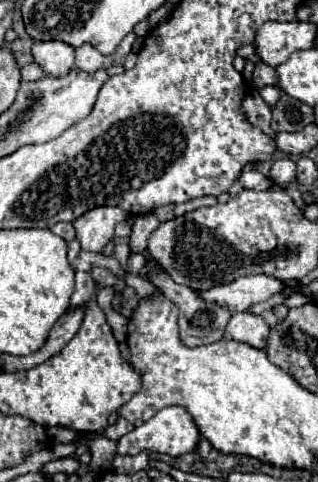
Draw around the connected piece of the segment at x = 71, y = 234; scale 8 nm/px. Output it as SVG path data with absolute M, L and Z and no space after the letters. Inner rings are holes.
M57 223L51 231L53 231L53 233L57 233L57 235L61 235L67 243L75 239L75 229L73 229L73 225L71 225L71 223Z

